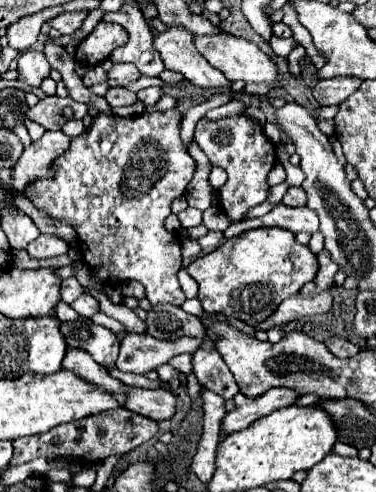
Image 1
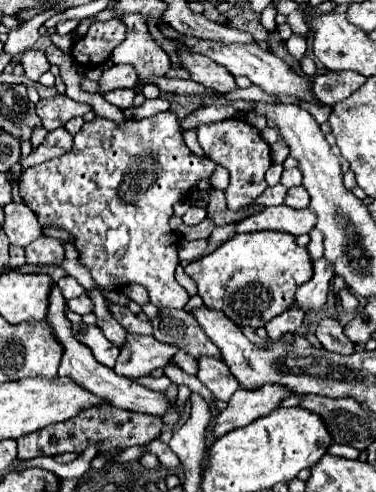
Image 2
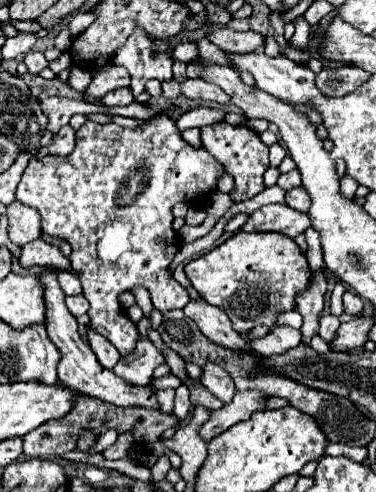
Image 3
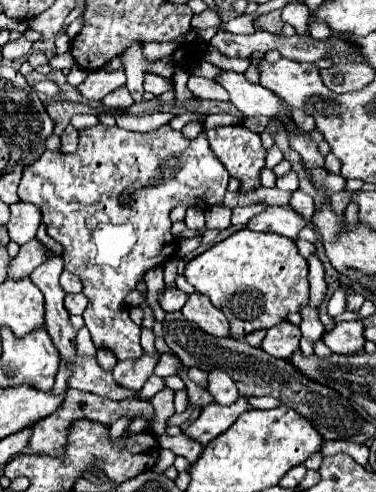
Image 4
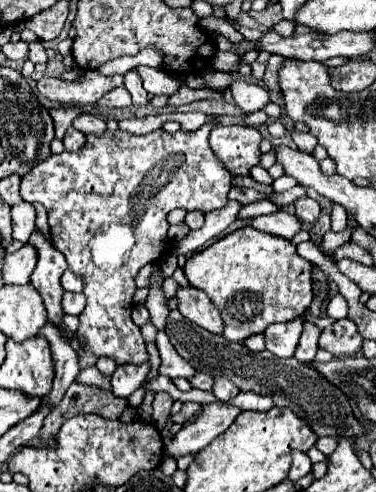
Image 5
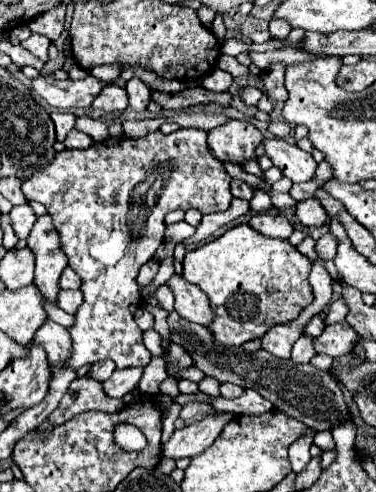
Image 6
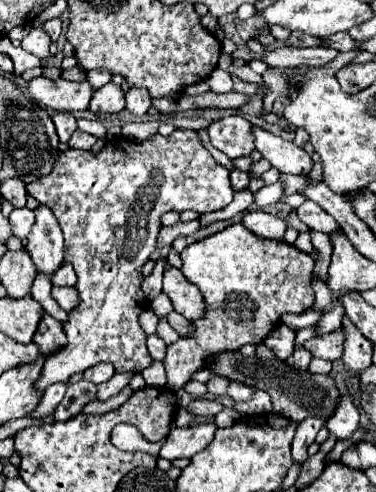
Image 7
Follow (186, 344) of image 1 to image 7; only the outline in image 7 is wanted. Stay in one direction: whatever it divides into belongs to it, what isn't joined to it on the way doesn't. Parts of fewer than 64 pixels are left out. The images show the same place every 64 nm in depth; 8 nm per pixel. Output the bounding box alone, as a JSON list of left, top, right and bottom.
[96,374,132,402]

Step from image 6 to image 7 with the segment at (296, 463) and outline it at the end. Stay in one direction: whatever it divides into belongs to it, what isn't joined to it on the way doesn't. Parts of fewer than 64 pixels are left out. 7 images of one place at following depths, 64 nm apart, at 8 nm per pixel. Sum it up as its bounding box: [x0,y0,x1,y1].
[292,416,324,462]

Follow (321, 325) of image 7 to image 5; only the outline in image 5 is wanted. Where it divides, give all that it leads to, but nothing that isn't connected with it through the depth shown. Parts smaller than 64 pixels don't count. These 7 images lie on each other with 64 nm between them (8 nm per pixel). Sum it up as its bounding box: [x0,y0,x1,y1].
[328,294,348,320]

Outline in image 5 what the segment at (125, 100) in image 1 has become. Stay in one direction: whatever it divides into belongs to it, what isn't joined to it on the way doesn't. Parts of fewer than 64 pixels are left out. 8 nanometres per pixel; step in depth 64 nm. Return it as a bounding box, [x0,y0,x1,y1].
[98,86,132,108]

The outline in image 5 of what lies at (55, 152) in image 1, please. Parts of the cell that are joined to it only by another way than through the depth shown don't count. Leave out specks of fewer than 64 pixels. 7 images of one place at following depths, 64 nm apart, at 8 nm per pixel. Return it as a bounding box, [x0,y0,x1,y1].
[64,128,86,152]

